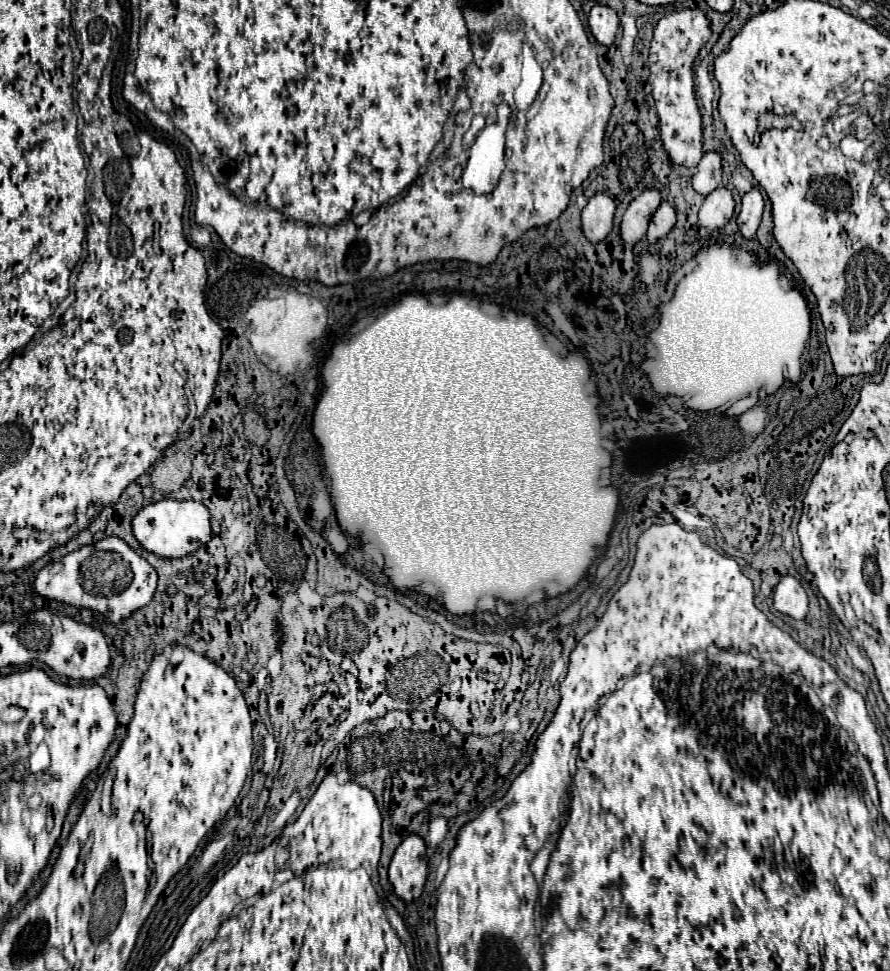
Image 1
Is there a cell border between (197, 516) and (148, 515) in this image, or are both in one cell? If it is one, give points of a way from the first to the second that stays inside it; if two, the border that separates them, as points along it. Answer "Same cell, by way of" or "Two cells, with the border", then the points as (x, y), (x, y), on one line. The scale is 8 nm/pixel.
Same cell, by way of (173, 530), (157, 513)

